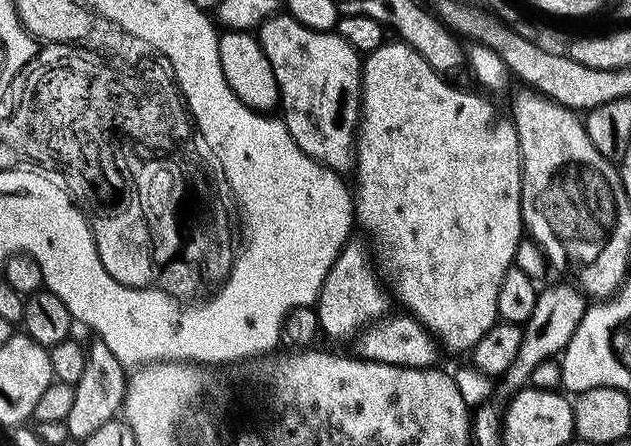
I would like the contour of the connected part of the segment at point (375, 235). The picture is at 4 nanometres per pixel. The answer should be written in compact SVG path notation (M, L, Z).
M397 39L382 44L379 49L365 54L362 63L362 108L356 130L356 160L352 166L352 196L357 228L367 233L365 236L376 250L377 260L382 260L381 268L386 268L385 276L390 276L393 296L403 305L405 312L421 323L433 335L443 350L450 353L470 351L474 345L498 321L496 294L504 275L515 264L514 256L518 253L518 240L524 237L522 224L522 152L513 120L498 117L498 113L478 93L469 93L466 89L457 89L450 85L447 78L428 64L413 49Z

